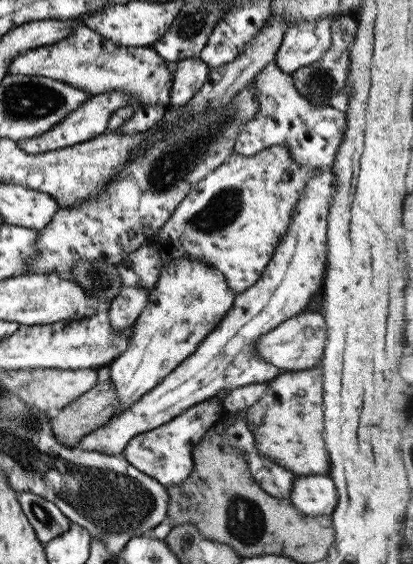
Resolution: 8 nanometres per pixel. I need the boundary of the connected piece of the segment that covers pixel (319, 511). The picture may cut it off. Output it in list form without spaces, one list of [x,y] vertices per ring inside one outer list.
[[[302,475],[293,482],[288,501],[305,516],[329,516],[337,504],[337,490],[325,475]]]

